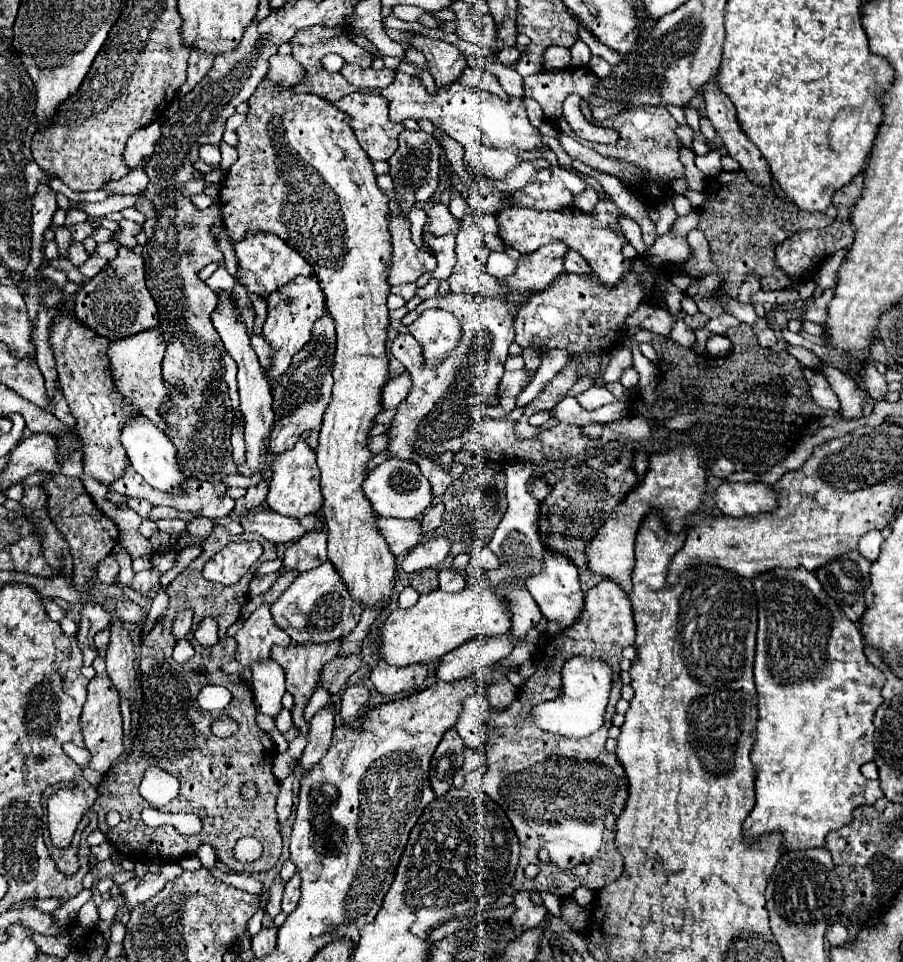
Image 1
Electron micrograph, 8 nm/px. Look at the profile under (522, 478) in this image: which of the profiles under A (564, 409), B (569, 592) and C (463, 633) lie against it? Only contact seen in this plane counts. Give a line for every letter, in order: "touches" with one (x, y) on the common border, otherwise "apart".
A: apart
B: touches (542, 566)
C: touches (496, 592)

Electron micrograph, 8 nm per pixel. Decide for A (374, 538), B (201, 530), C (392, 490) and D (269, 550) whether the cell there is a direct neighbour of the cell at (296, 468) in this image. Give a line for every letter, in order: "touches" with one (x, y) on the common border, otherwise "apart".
A: touches (319, 479)
B: apart
C: apart
D: apart

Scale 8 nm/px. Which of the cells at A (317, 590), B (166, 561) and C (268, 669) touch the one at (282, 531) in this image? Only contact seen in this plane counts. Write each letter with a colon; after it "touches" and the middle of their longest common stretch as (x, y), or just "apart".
A: apart
B: apart
C: apart

